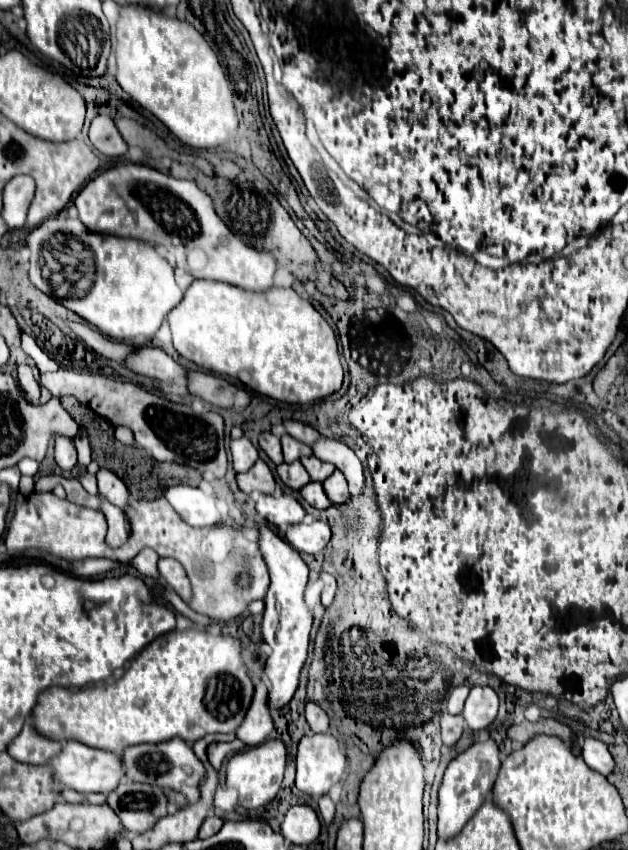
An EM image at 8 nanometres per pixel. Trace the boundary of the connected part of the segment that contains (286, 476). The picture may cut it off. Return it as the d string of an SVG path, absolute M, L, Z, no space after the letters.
M298 460L292 462L292 464L280 464L276 468L276 472L278 472L280 480L294 490L300 490L302 486L306 486L310 482L310 476L308 476L306 468Z

